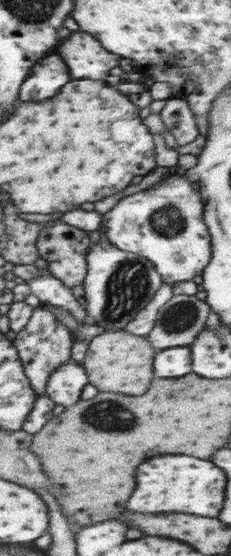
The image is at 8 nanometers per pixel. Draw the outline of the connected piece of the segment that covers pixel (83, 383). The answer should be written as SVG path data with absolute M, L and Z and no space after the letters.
M72 360L52 373L47 395L56 404L74 406L83 399L84 389L90 384L90 378L87 368Z

